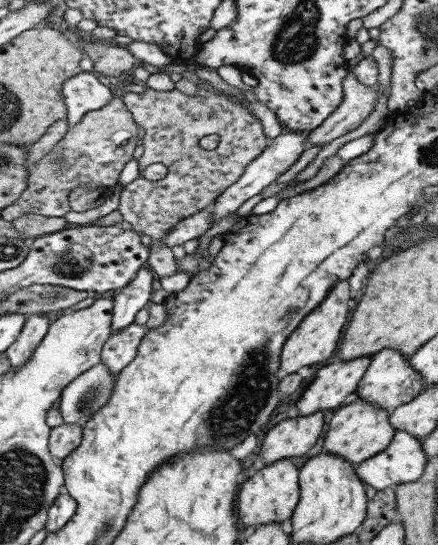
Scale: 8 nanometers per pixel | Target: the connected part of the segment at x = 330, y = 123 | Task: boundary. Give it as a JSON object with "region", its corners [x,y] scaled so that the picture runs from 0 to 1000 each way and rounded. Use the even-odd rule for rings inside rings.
{"region":[[[792,130],[779,150],[781,187],[710,240],[701,240],[694,273],[710,268],[744,266],[753,259],[808,239],[845,209],[863,176],[863,154],[831,158]]]}

